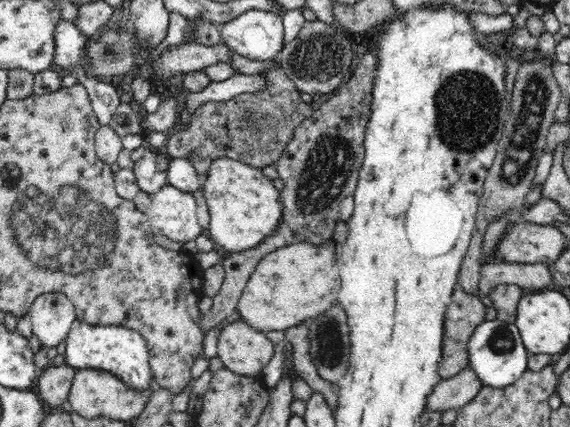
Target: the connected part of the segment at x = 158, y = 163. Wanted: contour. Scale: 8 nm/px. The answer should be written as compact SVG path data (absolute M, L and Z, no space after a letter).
M148 147L132 168L140 190L153 194L164 187L167 184L168 163L169 157L164 150L158 151Z

